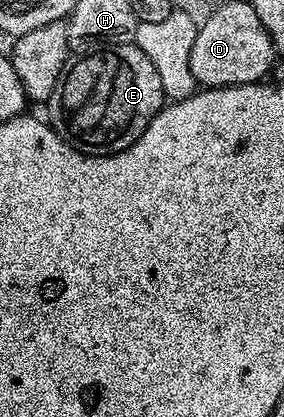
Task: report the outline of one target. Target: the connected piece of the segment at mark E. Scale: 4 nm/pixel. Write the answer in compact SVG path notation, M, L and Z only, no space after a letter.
M133 43L98 45L69 52L58 75L58 83L54 83L50 99L46 102L46 120L63 141L69 141L75 149L80 149L83 153L93 153L95 157L101 157L133 145L142 135L142 131L146 131L150 119L154 119L154 115L165 104L161 76L144 51Z

